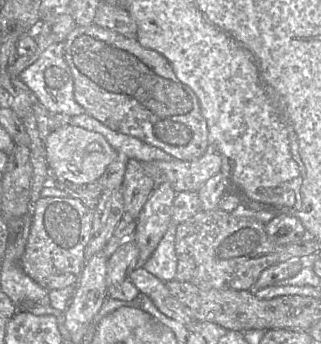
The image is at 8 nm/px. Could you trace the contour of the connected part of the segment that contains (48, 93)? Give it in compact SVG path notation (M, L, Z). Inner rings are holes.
M64 42L49 46L37 61L21 73L20 77L49 113L62 113L72 117L85 114L85 109L74 97L74 80L65 59Z

